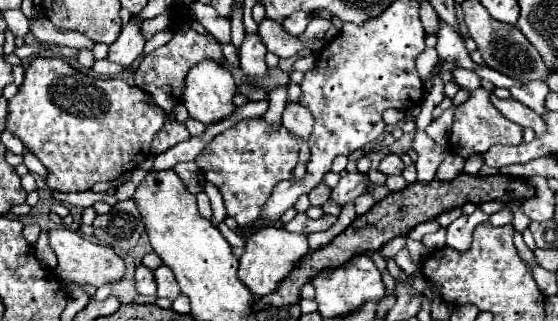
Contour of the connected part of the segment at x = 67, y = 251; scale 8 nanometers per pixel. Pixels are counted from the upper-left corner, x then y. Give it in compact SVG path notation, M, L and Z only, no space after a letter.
M52 229L50 231L50 245L58 257L58 269L62 271L62 281L64 283L78 283L78 285L92 285L92 287L102 287L106 283L120 281L126 273L126 263L114 253L114 249L104 247L100 243L84 239L76 231L68 229Z

